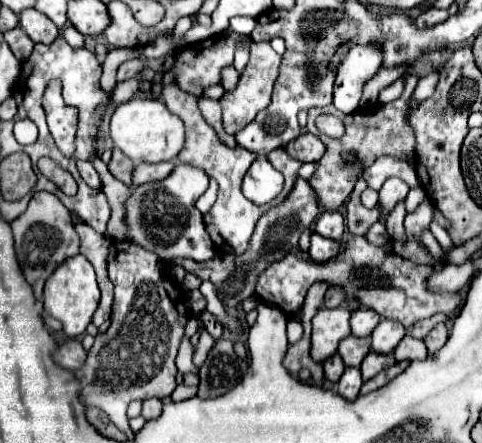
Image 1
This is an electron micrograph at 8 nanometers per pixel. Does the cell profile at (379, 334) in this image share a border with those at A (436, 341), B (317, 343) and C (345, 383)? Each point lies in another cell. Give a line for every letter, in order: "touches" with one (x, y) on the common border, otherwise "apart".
A: apart
B: apart
C: apart

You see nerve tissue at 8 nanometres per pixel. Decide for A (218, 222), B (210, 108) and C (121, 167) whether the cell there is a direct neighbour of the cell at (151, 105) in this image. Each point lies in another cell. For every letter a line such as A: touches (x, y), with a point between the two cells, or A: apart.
A: touches (180, 120)
B: apart
C: touches (125, 154)

